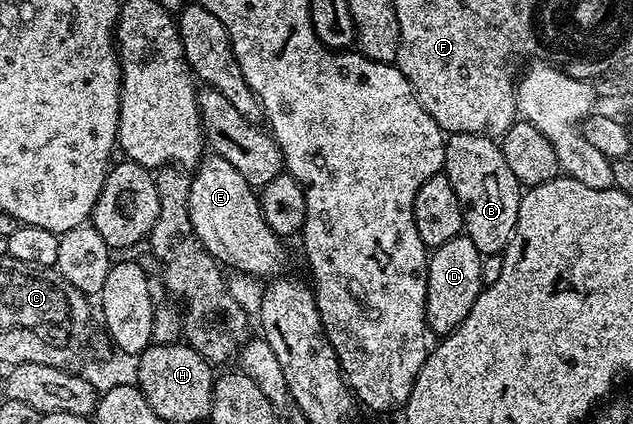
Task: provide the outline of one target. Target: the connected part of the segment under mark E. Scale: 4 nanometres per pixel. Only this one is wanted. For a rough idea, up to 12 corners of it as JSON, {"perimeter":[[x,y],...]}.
{"perimeter":[[221,156],[194,167],[192,232],[224,267],[262,280],[283,246],[256,187]]}

